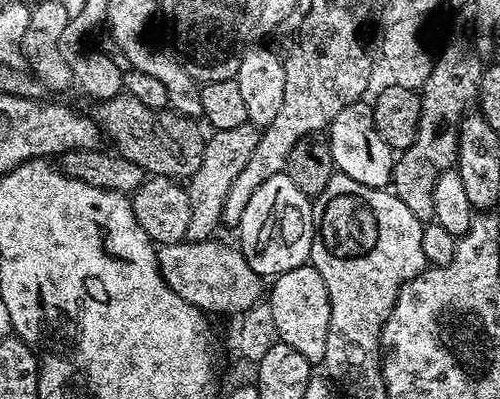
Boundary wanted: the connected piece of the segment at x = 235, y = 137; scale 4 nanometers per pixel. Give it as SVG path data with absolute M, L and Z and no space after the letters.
M251 123L230 129L219 129L206 139L203 162L199 162L199 170L188 177L187 189L191 204L191 222L185 234L186 241L208 240L214 235L216 228L222 227L221 215L223 214L223 202L227 198L227 190L231 190L231 182L247 166L251 153L255 146L259 146L261 132Z

